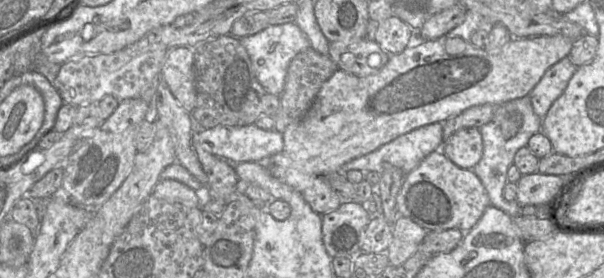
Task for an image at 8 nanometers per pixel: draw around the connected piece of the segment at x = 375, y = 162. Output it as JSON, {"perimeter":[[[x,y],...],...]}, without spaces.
{"perimeter":[[[443,123],[425,125],[399,136],[371,153],[345,163],[340,171],[374,171],[381,174],[386,168],[394,166],[406,175],[429,154],[440,150],[442,145]]]}

